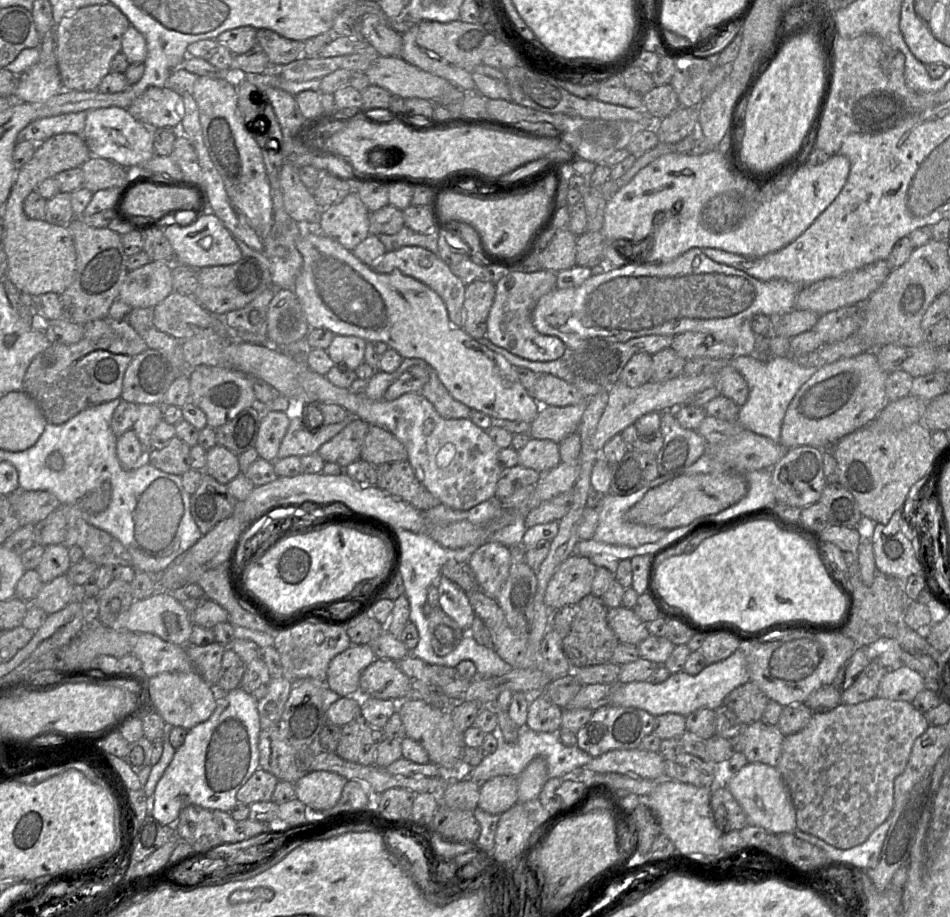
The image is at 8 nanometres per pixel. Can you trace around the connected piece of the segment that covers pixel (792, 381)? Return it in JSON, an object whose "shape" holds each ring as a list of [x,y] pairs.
{"shape":[[[737,354],[730,359],[730,363],[742,375],[748,386],[748,398],[739,407],[737,422],[744,429],[779,442],[782,420],[790,401],[816,368],[805,367],[791,356],[763,361],[751,355]]]}

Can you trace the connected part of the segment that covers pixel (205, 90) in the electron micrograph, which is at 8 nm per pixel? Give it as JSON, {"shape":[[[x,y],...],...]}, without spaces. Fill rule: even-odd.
{"shape":[[[198,76],[192,87],[191,93],[198,107],[205,147],[211,161],[223,180],[225,190],[231,203],[237,211],[246,218],[250,227],[262,239],[266,238],[269,235],[273,224],[271,187],[268,181],[261,149],[253,134],[246,126],[245,119],[238,108],[235,80]]]}

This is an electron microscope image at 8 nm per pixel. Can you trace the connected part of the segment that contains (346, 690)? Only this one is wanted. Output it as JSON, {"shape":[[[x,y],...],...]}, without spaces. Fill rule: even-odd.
{"shape":[[[369,644],[351,645],[329,663],[326,686],[339,697],[358,696],[360,676],[376,659]]]}

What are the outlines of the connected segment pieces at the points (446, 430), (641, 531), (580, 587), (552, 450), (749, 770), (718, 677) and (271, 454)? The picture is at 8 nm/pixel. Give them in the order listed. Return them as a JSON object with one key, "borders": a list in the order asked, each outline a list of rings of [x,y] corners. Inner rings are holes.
{"borders":[[[[305,364],[300,377],[307,397],[320,403],[343,407],[350,416],[388,430],[406,448],[407,461],[411,464],[418,481],[440,503],[455,509],[469,510],[495,496],[502,469],[499,461],[500,448],[485,430],[469,420],[445,419],[424,396],[406,393],[393,401],[371,400],[356,395],[348,389],[334,386],[325,376],[311,371]]],[[[660,475],[648,485],[629,495],[608,493],[598,498],[598,526],[592,539],[612,545],[639,547],[663,538],[670,531],[630,523],[626,520],[626,512],[649,490],[675,476],[677,475]]],[[[572,554],[554,571],[544,592],[547,611],[572,605],[590,594],[596,567],[589,558]]],[[[530,438],[518,451],[518,465],[546,472],[560,463],[559,445],[551,440]]],[[[759,762],[747,763],[728,779],[725,786],[743,809],[748,824],[762,827],[775,835],[793,833],[797,829],[791,795],[777,767]]],[[[738,648],[727,659],[705,666],[697,675],[688,675],[683,671],[670,674],[660,684],[647,681],[612,684],[609,705],[633,707],[644,710],[654,717],[663,714],[679,714],[687,716],[700,708],[716,710],[722,706],[724,698],[735,688],[748,680],[747,662],[743,652]]],[[[270,411],[261,416],[254,448],[259,458],[269,462],[277,459],[277,453],[290,424],[291,412]]]]}

